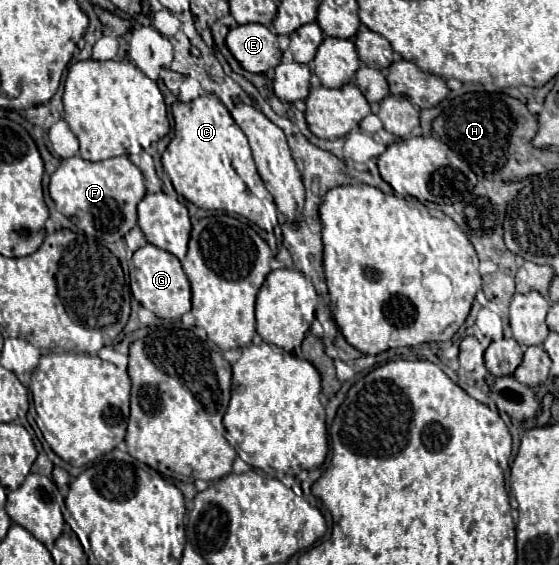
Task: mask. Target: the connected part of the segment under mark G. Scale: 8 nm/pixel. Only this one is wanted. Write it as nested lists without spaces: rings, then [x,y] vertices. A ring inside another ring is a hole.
[[[147,243],[145,247],[141,247],[133,253],[131,267],[129,267],[129,279],[133,297],[145,309],[153,311],[157,317],[161,317],[161,319],[179,319],[181,315],[191,311],[189,279],[183,273],[183,267],[181,267],[181,263],[175,255]]]

